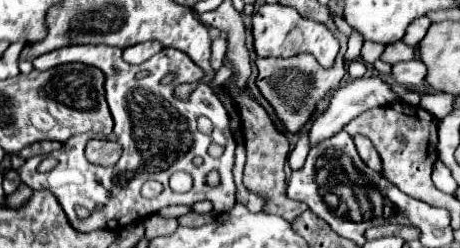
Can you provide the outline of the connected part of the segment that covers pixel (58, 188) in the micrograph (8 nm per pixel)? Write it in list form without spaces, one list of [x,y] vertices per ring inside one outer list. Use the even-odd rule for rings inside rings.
[[[67,46],[67,48],[59,48],[55,52],[37,56],[33,60],[33,66],[39,70],[49,70],[57,64],[65,64],[65,62],[83,62],[83,64],[91,64],[101,68],[107,74],[107,82],[105,82],[105,90],[107,90],[107,102],[111,106],[111,114],[115,120],[115,128],[113,132],[107,136],[107,140],[115,140],[123,146],[123,156],[119,158],[119,162],[115,166],[95,166],[91,162],[87,162],[83,150],[89,140],[87,134],[77,135],[77,138],[69,138],[61,150],[57,150],[55,154],[61,154],[59,162],[47,170],[41,172],[39,164],[47,158],[47,156],[35,156],[29,158],[21,168],[21,180],[33,188],[33,190],[41,190],[47,188],[55,194],[55,198],[59,200],[59,204],[63,206],[71,226],[77,232],[93,232],[93,230],[123,230],[125,226],[129,226],[131,222],[151,216],[157,210],[161,210],[163,206],[169,204],[195,204],[201,200],[211,200],[215,204],[215,212],[223,214],[227,210],[231,210],[231,206],[235,204],[235,184],[233,184],[233,176],[231,176],[231,168],[233,168],[233,160],[235,160],[235,138],[229,130],[229,114],[223,106],[223,102],[215,96],[215,92],[203,82],[203,70],[181,50],[175,48],[163,48],[161,52],[157,52],[153,58],[145,60],[139,66],[127,64],[123,60],[123,48],[119,46]],[[141,70],[149,70],[151,76],[139,80],[137,72]],[[167,74],[173,74],[173,82],[169,84],[161,84],[159,80]],[[181,82],[201,82],[201,86],[193,92],[189,102],[177,100],[173,96],[173,90],[177,84]],[[199,116],[207,116],[213,122],[213,132],[209,136],[201,134],[197,130],[197,118]],[[211,144],[219,144],[223,150],[223,154],[219,158],[209,156],[209,146]],[[201,156],[203,164],[195,166],[193,158]],[[177,170],[189,172],[195,178],[195,184],[191,188],[191,192],[185,194],[177,194],[169,188],[169,176]],[[211,170],[219,172],[219,184],[217,186],[209,186],[207,184],[207,174]],[[147,180],[157,180],[165,186],[165,190],[157,196],[157,198],[143,198],[141,196],[141,186]],[[73,206],[85,206],[91,216],[87,220],[79,220],[73,212]]]

